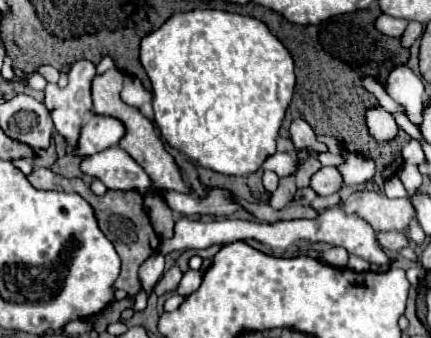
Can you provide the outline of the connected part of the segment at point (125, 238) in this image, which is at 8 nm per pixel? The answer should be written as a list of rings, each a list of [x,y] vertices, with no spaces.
[[[36,168],[32,170],[28,176],[30,184],[38,190],[64,190],[64,192],[76,192],[80,194],[92,208],[94,208],[94,214],[96,214],[96,220],[98,220],[98,226],[100,230],[104,232],[104,236],[114,244],[116,252],[120,254],[122,258],[122,270],[120,270],[120,276],[118,280],[114,282],[114,290],[116,288],[122,288],[126,290],[130,296],[134,296],[138,290],[140,290],[140,280],[138,280],[138,268],[140,264],[158,252],[158,246],[160,246],[160,238],[154,234],[154,228],[150,224],[150,218],[144,210],[144,204],[142,204],[142,196],[138,196],[136,192],[114,192],[114,190],[108,190],[104,196],[96,196],[90,186],[86,186],[80,178],[74,178],[74,180],[66,180],[58,174],[54,174],[52,170],[48,168]]]

